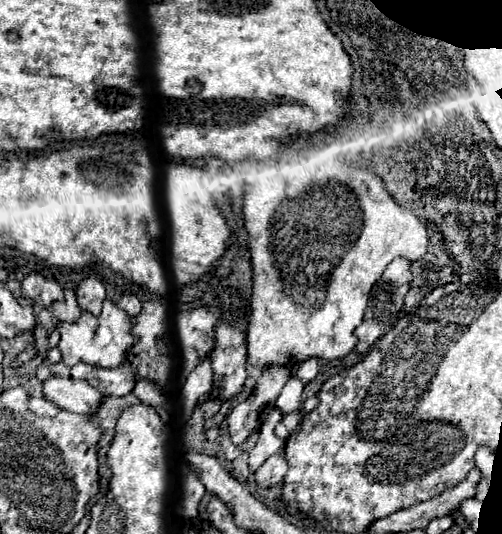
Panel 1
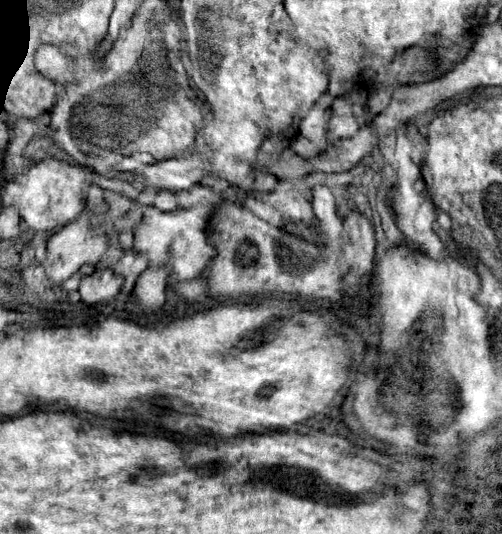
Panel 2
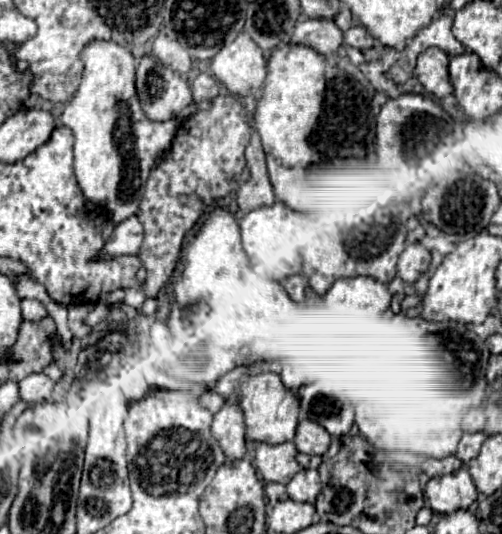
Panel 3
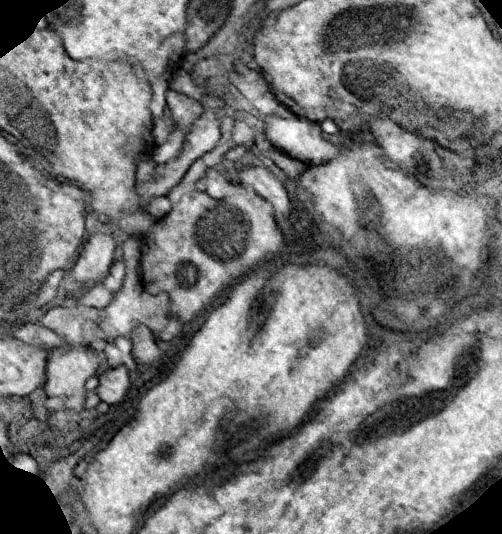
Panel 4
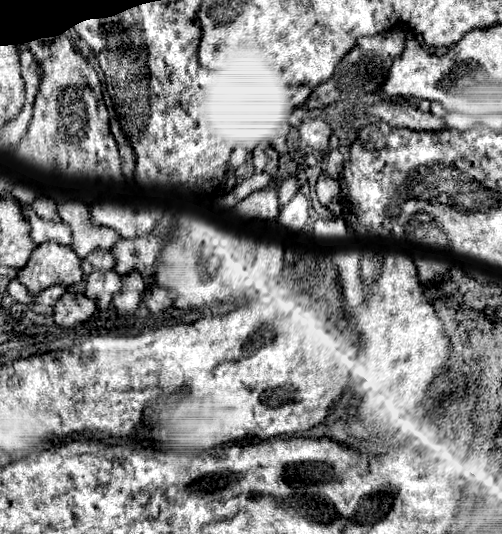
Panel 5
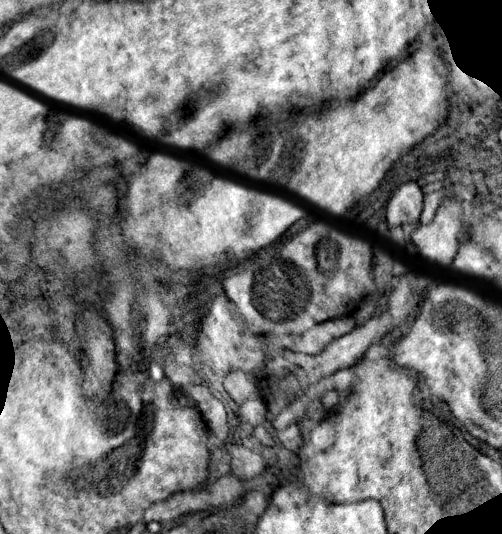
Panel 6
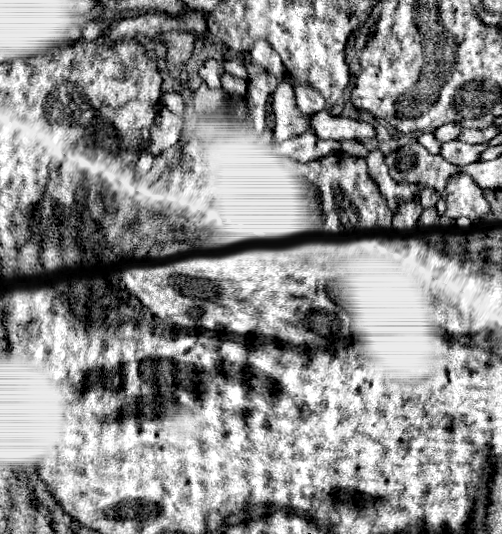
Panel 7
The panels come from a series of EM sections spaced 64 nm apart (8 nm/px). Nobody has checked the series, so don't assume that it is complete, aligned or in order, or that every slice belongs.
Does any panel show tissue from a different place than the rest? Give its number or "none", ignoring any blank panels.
3

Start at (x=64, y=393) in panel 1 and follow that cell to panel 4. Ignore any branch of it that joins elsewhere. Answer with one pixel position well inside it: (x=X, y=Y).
(x=98, y=255)

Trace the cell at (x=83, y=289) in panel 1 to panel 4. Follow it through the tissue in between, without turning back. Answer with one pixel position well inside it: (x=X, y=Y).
(x=144, y=348)

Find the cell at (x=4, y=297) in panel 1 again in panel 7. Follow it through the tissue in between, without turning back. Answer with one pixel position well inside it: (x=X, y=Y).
(x=464, y=198)

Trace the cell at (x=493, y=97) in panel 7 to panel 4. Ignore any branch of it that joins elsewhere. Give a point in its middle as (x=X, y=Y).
(x=17, y=228)

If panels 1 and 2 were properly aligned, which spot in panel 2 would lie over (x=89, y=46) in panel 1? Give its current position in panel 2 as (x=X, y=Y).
(x=101, y=523)

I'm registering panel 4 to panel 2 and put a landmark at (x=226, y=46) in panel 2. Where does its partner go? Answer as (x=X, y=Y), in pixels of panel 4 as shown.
(x=51, y=122)

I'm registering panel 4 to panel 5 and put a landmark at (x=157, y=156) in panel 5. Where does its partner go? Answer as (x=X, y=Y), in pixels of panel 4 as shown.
(x=75, y=144)

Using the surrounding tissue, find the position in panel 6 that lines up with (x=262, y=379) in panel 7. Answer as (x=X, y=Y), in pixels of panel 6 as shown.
(x=180, y=124)

